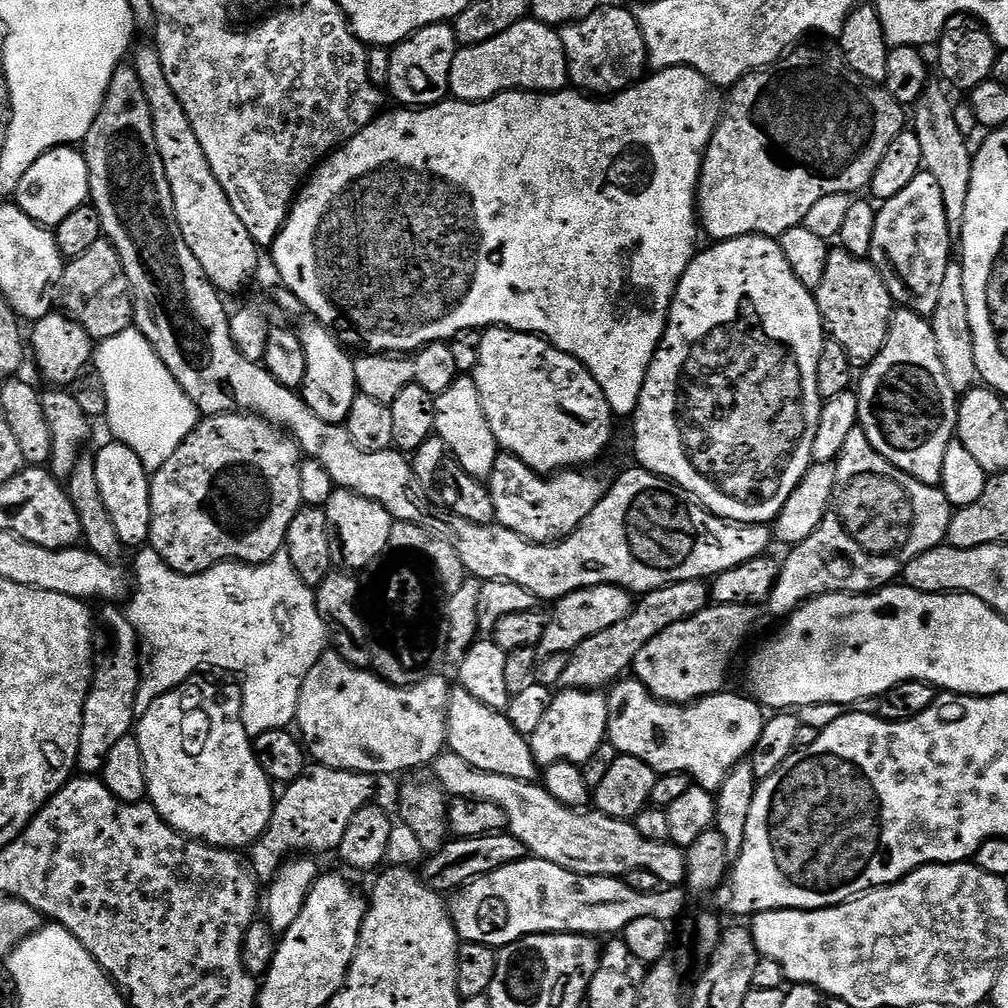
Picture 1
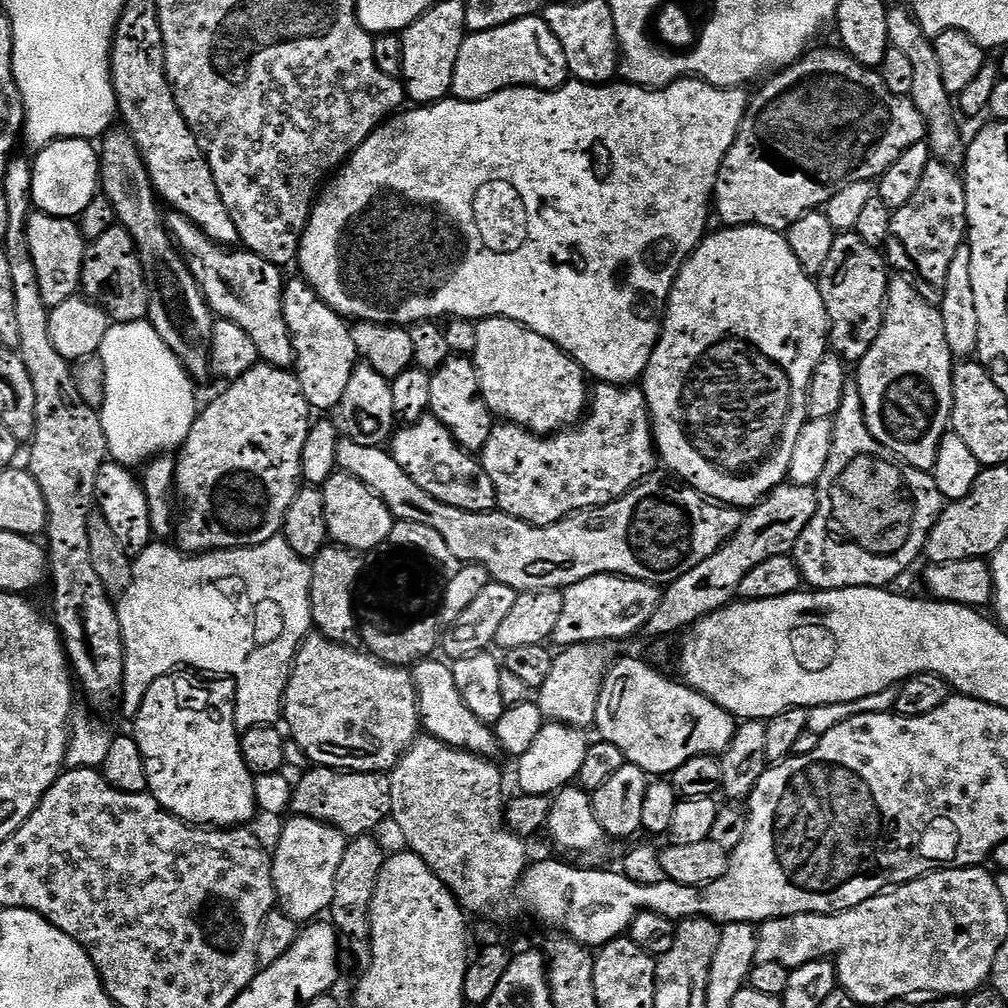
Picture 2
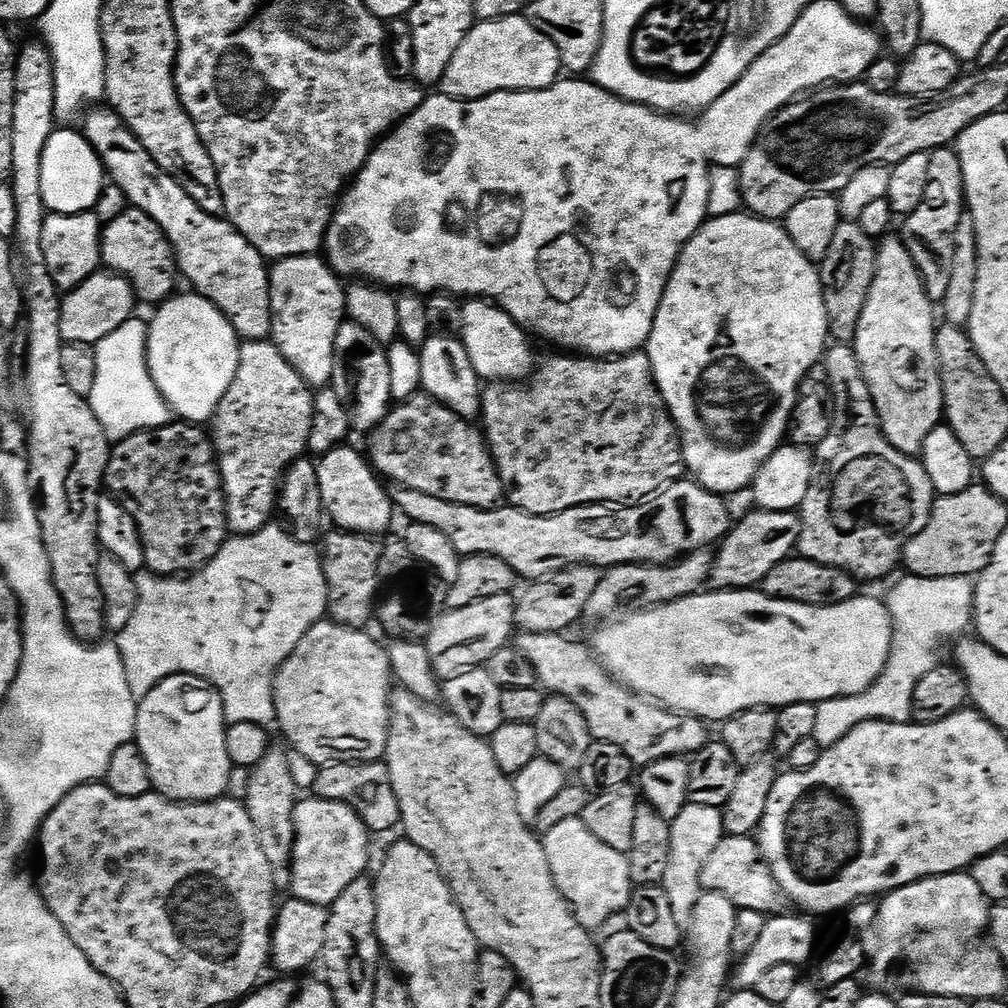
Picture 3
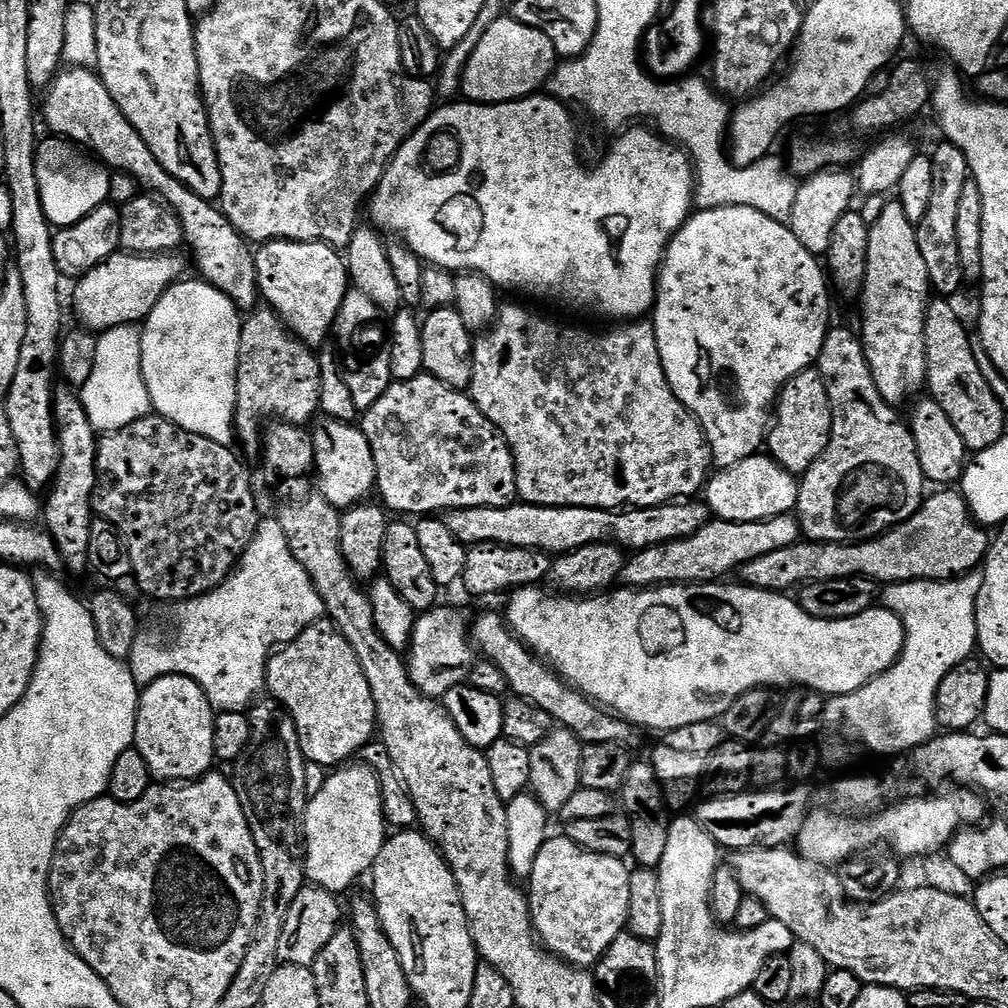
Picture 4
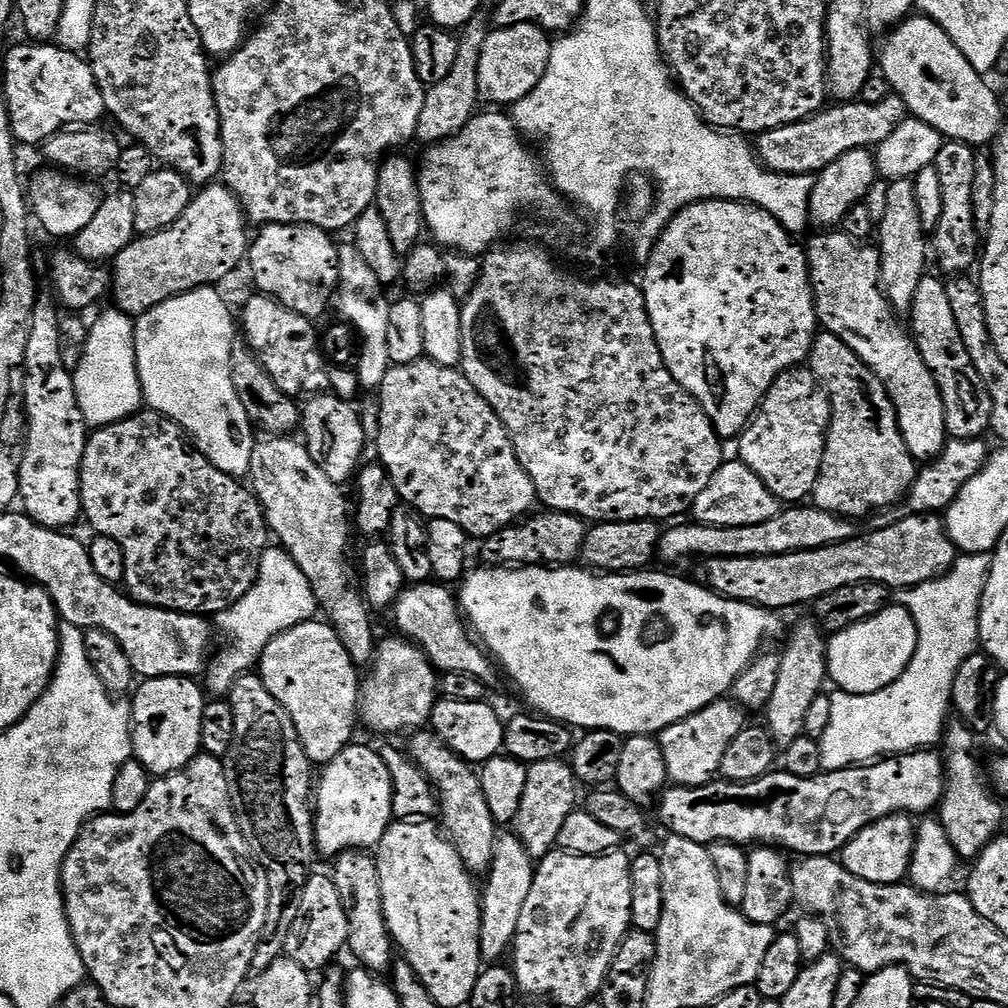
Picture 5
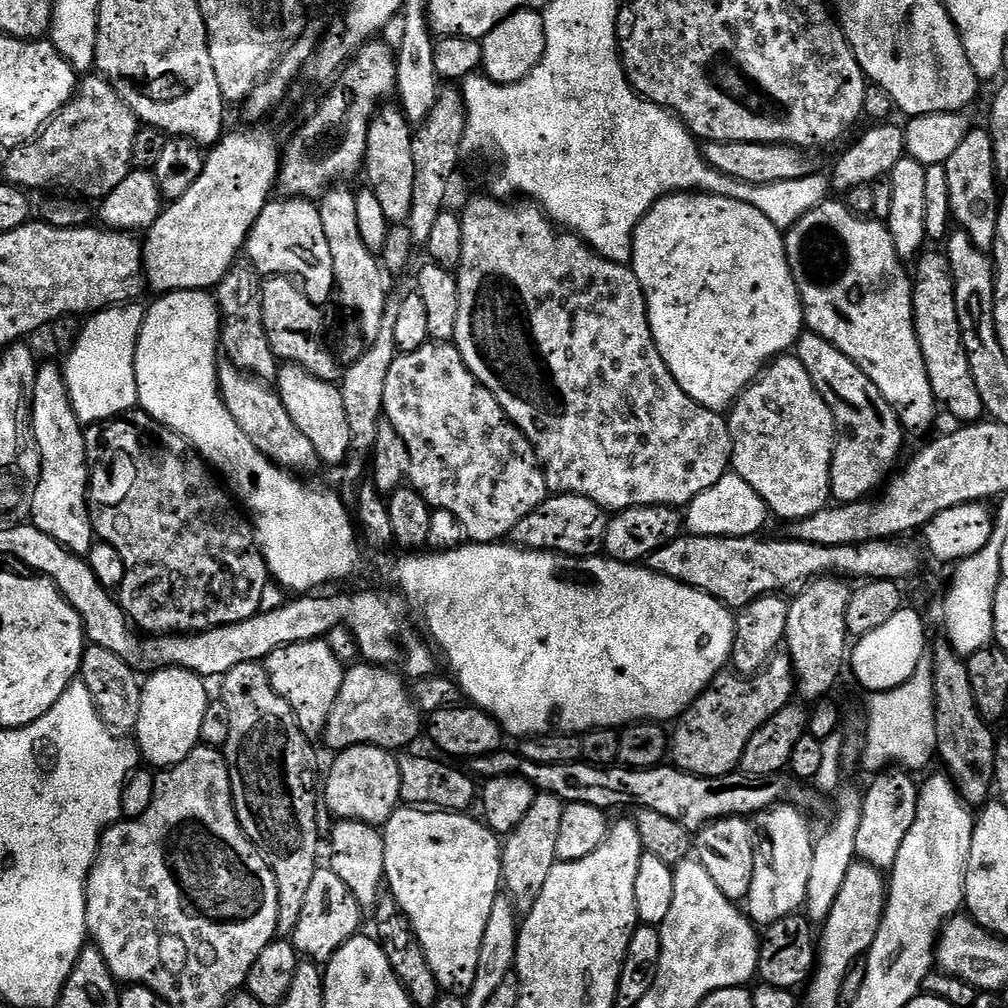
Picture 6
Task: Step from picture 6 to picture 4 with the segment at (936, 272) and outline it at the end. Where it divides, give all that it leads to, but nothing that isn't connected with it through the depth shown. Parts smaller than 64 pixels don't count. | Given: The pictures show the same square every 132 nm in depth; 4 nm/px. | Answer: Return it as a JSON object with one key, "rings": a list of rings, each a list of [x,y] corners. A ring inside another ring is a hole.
{"rings":[[[932,298],[928,301],[924,319],[924,345],[928,363],[926,388],[931,399],[936,400],[938,406],[946,410],[950,422],[954,422],[954,430],[958,430],[965,449],[969,453],[977,454],[994,446],[1006,433],[1006,410],[986,382],[976,361],[973,337],[972,340],[968,337],[968,332],[952,303],[948,298]]]}

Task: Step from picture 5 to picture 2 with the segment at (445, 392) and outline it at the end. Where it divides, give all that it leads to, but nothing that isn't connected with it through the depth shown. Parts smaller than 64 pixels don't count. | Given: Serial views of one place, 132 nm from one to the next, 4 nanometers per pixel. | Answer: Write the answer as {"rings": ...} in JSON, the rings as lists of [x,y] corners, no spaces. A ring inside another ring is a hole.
{"rings":[[[425,414],[412,424],[397,427],[390,441],[390,451],[394,462],[398,462],[426,494],[438,498],[438,502],[467,512],[497,511],[496,491],[494,482],[490,482],[490,474],[486,474],[479,459],[467,452],[436,416]]]}

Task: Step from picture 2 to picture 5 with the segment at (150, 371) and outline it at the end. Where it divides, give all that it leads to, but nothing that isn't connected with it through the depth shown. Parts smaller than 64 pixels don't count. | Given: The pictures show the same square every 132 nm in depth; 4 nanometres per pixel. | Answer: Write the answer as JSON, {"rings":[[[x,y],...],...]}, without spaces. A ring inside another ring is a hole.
{"rings":[[[111,311],[91,321],[81,364],[74,371],[78,406],[90,426],[125,420],[142,408],[140,374],[136,370],[136,326],[125,312]]]}

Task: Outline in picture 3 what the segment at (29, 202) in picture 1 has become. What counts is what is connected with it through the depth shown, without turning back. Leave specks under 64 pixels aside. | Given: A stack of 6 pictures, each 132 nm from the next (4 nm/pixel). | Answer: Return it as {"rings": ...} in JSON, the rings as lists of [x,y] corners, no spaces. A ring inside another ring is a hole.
{"rings":[[[64,126],[52,132],[50,142],[46,142],[46,154],[42,154],[42,198],[45,209],[49,213],[67,216],[93,211],[98,194],[106,183],[104,166],[83,131],[71,132],[68,128],[71,127]]]}

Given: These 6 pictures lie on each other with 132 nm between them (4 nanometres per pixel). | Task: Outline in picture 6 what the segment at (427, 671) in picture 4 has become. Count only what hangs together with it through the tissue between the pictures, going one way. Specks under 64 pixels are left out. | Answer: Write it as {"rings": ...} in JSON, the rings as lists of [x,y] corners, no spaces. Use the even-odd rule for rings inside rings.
{"rings":[[[357,662],[345,671],[342,690],[334,698],[334,710],[330,710],[322,744],[332,748],[333,753],[363,744],[397,750],[414,743],[419,736],[422,736],[422,713],[412,699],[405,677],[391,668],[367,662]]]}

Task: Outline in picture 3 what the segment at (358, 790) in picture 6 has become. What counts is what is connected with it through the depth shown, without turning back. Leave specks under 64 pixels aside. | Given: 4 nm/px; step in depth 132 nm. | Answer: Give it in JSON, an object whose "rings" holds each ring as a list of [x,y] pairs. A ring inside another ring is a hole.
{"rings":[[[319,798],[311,799],[301,799],[294,810],[295,842],[290,890],[297,900],[328,908],[350,882],[367,871],[365,868],[372,838],[362,818],[358,818],[350,805]]]}

